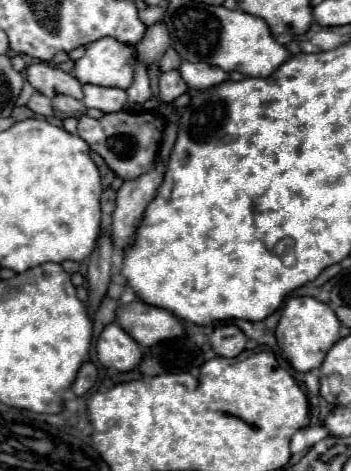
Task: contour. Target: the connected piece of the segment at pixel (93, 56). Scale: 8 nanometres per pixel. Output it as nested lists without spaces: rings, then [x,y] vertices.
[[[102,37],[86,45],[86,53],[76,61],[72,75],[82,83],[128,89],[132,83],[132,49],[112,37]]]

